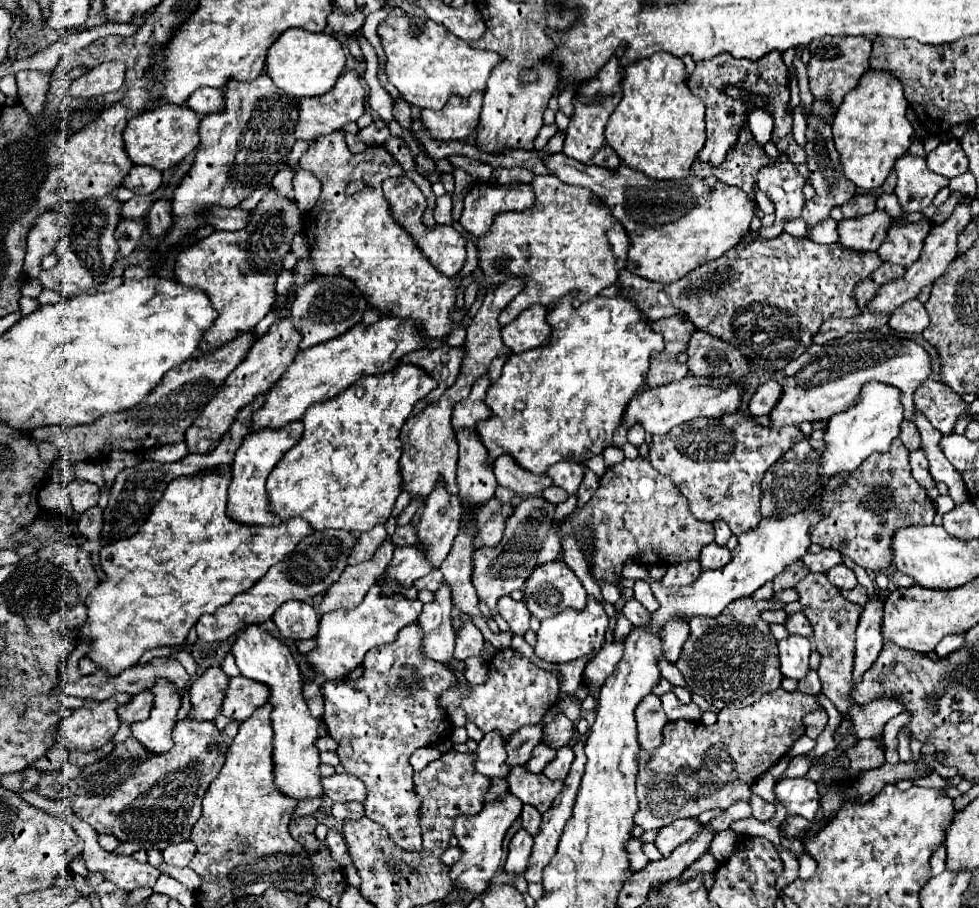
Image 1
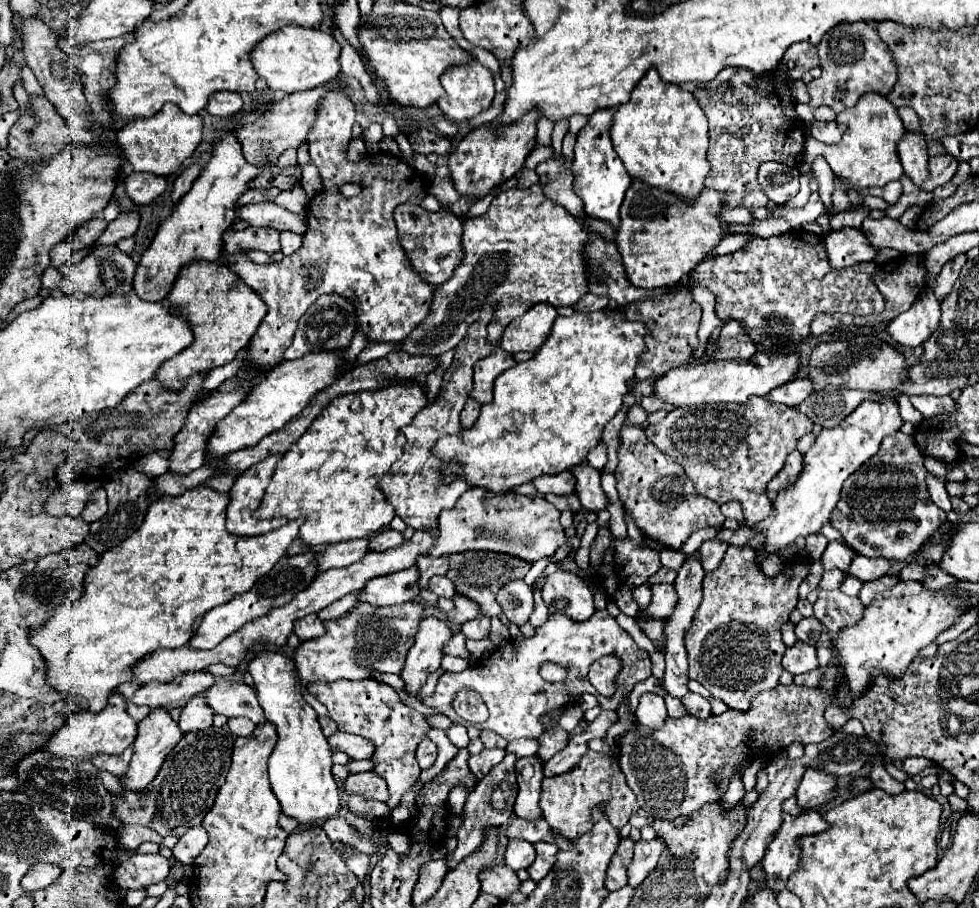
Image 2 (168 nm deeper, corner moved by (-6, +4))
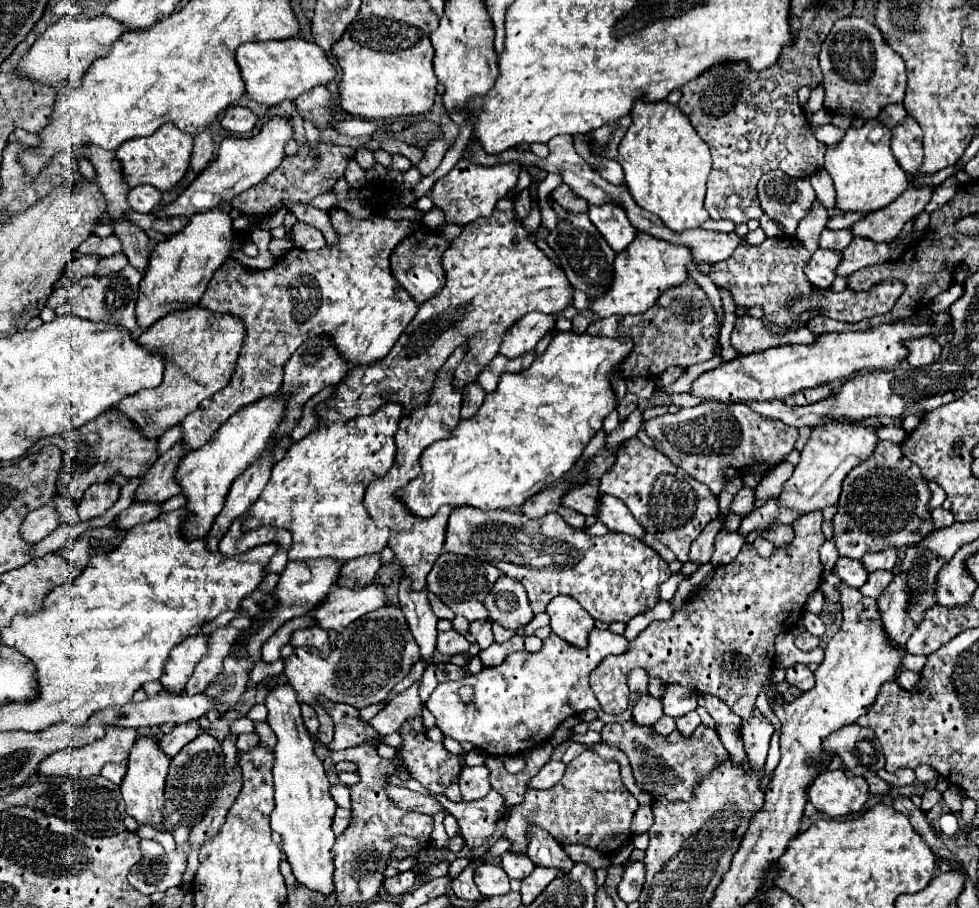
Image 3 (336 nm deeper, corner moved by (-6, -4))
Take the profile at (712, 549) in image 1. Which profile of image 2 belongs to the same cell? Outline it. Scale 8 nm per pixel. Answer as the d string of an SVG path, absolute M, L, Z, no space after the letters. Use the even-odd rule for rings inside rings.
M739 525L739 529L723 529L717 537L729 545L739 545L743 547L745 543L751 547L757 547L759 543L763 543L763 537L755 537L755 533L751 533L751 525Z

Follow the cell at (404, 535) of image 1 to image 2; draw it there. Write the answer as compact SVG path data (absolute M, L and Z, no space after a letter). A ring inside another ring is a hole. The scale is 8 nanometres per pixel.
M387 529L387 531L383 531L383 533L369 539L369 549L371 551L385 551L385 549L397 547L401 543L403 543L403 535L393 531L393 529Z

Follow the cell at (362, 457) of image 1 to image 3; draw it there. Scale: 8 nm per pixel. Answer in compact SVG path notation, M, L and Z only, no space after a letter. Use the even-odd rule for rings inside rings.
M385 403L373 415L361 415L343 425L341 431L329 431L325 427L311 431L301 441L295 441L285 453L283 461L275 463L271 477L261 497L251 507L251 521L261 525L273 525L289 529L293 535L293 545L289 549L289 559L317 559L335 557L339 561L349 561L367 553L379 553L387 545L387 529L375 527L371 515L363 507L363 495L371 481L383 477L395 461L395 433L403 417L403 407L399 403Z

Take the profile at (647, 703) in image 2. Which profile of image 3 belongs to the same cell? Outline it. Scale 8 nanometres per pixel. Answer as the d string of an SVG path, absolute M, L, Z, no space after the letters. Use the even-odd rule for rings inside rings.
M643 695L637 705L633 707L633 719L639 725L651 727L655 721L659 721L663 717L663 705L661 699L655 699L651 695Z

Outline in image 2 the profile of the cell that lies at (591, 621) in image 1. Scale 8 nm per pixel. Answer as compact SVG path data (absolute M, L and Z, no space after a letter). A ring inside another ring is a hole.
M603 609L595 611L591 619L583 623L575 623L563 615L551 615L545 625L541 625L531 639L521 639L521 641L507 641L499 649L495 649L491 655L481 659L477 665L461 671L461 673L445 673L439 677L439 683L433 691L433 695L425 697L423 703L427 707L437 709L439 713L447 715L453 723L467 725L453 709L453 699L455 693L461 687L471 687L481 693L487 709L489 709L489 719L483 725L477 725L477 729L487 729L497 735L501 735L505 741L513 739L539 739L543 729L541 729L541 717L545 713L551 713L555 709L565 709L585 693L591 693L597 697L599 705L603 709L617 709L624 701L624 697L633 691L633 687L639 681L645 681L651 677L651 659L647 651L639 649L631 635L619 627L619 623ZM603 655L617 655L623 661L623 669L618 674L615 681L616 691L611 699L601 697L595 687L587 679L589 665ZM543 663L557 663L567 669L567 679L562 682L551 683L545 681L539 674L539 669Z

